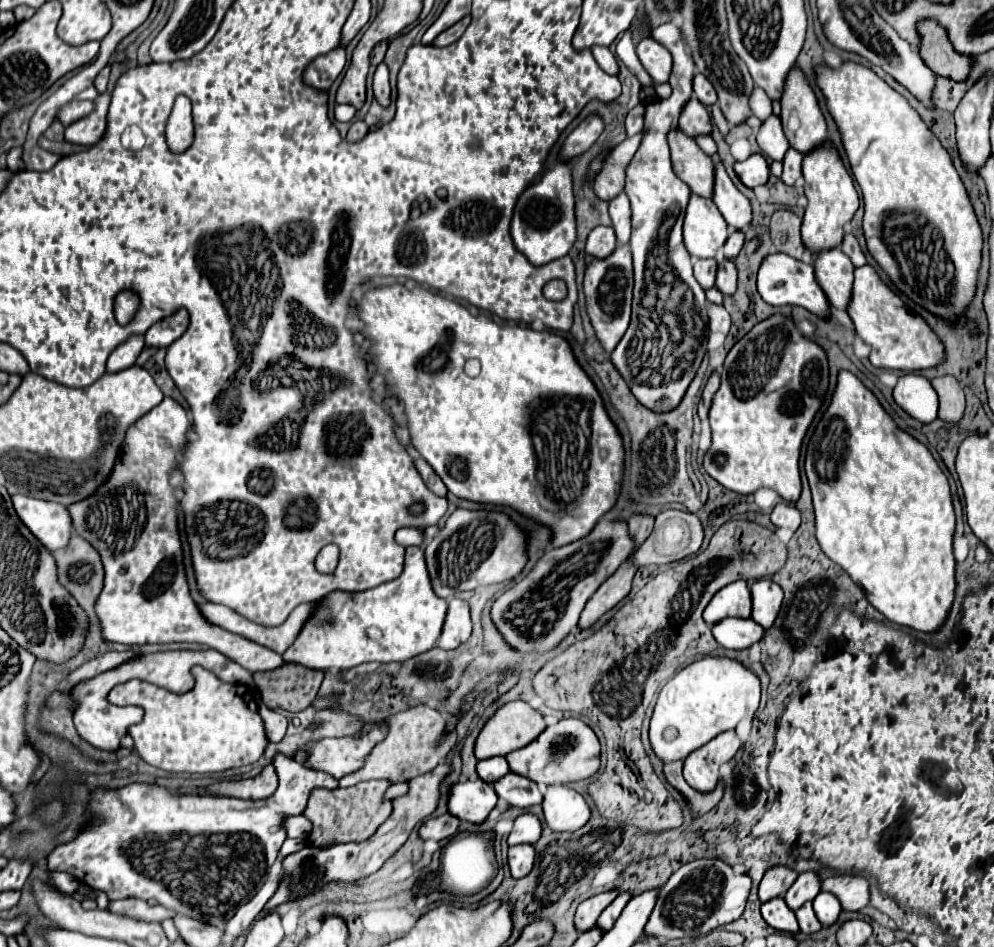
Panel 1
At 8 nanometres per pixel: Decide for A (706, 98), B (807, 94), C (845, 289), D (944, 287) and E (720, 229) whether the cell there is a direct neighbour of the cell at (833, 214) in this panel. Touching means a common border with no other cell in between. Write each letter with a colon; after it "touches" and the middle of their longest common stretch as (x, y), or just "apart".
A: apart
B: touches (815, 149)
C: touches (827, 250)
D: touches (856, 184)
E: apart

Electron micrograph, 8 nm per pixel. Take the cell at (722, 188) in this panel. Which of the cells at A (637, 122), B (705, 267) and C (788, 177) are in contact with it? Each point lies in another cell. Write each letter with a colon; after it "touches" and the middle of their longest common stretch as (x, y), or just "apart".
A: apart
B: apart
C: apart

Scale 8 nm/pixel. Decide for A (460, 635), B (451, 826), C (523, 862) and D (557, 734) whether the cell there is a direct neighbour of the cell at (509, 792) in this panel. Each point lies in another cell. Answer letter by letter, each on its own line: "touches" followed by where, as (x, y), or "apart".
A: apart
B: apart
C: apart
D: touches (527, 778)

